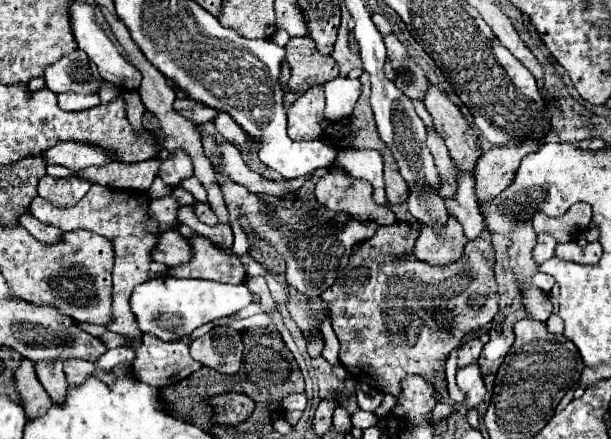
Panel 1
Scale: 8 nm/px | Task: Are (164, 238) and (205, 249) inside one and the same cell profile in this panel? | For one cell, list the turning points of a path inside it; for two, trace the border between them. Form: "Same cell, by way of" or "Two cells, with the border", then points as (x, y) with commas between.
Two cells, with the border (169, 267), (183, 265), (191, 259), (191, 249), (187, 240)

